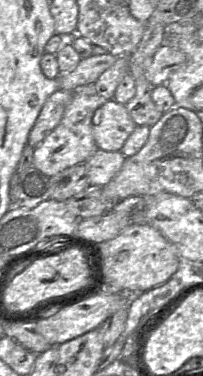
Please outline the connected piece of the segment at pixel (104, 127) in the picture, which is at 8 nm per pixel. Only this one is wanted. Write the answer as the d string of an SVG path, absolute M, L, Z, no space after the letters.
M107 100L93 115L92 132L98 149L120 151L136 126L125 105Z

